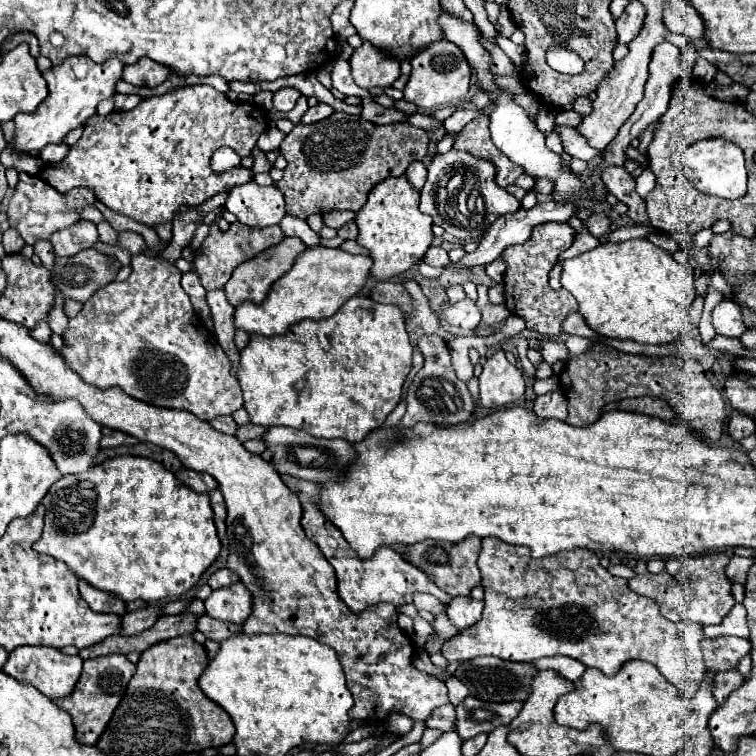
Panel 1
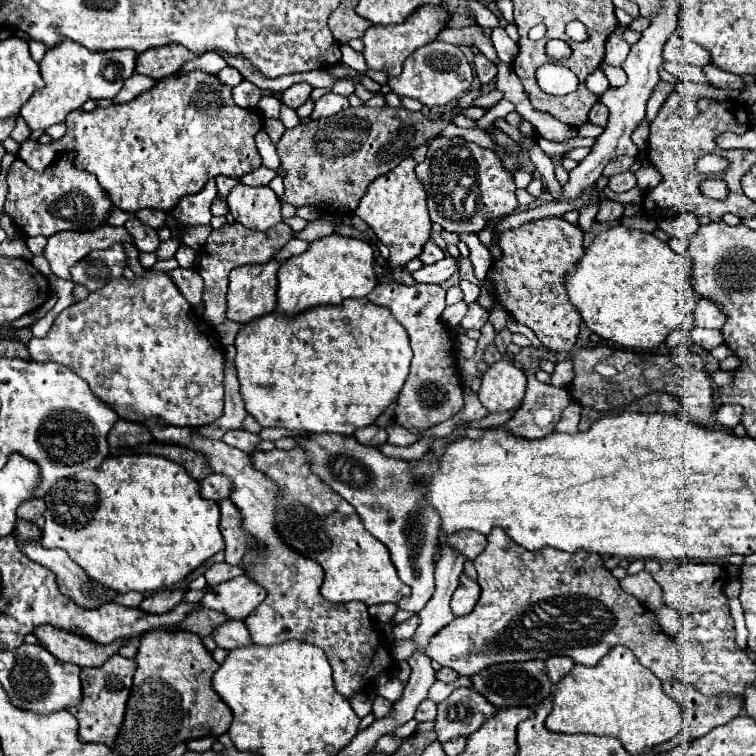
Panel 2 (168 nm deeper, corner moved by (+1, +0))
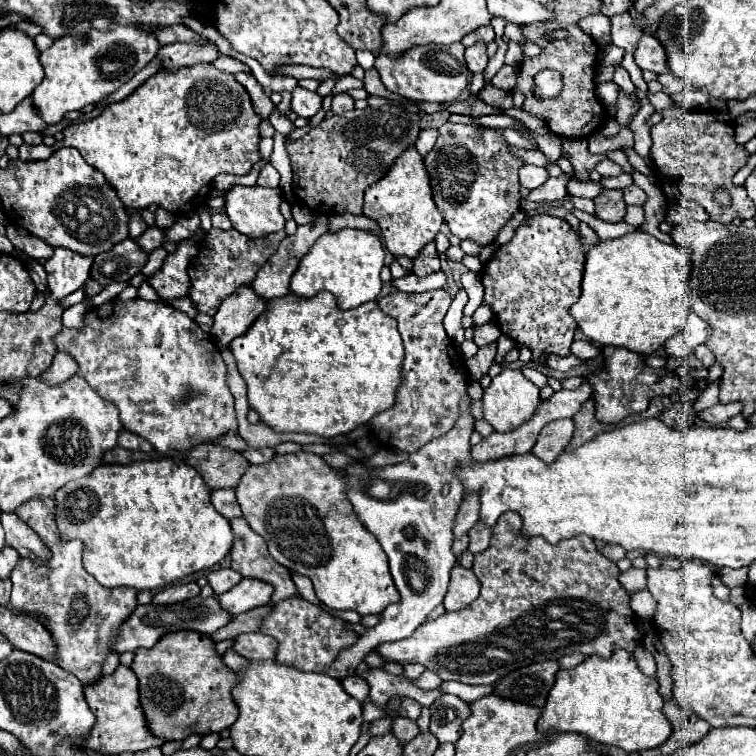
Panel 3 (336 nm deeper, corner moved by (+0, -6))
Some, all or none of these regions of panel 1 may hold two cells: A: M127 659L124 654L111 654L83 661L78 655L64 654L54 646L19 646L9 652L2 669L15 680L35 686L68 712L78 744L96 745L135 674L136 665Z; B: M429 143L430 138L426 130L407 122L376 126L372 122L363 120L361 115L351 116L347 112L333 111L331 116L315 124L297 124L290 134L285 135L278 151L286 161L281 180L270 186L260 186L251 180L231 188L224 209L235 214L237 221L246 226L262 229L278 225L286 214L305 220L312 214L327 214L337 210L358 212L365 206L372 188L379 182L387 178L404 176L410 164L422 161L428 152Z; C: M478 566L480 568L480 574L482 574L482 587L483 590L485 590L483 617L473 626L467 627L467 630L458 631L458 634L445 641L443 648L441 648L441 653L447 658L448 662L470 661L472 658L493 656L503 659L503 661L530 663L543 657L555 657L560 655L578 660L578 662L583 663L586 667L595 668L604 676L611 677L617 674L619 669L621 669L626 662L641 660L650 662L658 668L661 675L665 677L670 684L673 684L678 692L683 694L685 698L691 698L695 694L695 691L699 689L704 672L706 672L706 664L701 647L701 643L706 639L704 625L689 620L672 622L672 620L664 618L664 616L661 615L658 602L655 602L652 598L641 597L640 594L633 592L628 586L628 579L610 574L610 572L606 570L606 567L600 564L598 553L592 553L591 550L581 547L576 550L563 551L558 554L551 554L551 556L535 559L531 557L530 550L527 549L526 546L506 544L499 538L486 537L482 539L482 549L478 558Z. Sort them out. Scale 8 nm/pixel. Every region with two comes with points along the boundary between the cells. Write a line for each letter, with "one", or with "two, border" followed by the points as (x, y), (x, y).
A: two, border (84, 661), (71, 692), (54, 701)
B: two, border (274, 184), (282, 193), (284, 211), (286, 213)
C: one

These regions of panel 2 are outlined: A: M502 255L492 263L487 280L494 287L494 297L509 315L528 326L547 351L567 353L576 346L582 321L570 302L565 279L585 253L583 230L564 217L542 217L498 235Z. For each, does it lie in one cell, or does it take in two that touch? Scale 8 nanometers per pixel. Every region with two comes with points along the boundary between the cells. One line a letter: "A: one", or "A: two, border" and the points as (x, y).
A: one

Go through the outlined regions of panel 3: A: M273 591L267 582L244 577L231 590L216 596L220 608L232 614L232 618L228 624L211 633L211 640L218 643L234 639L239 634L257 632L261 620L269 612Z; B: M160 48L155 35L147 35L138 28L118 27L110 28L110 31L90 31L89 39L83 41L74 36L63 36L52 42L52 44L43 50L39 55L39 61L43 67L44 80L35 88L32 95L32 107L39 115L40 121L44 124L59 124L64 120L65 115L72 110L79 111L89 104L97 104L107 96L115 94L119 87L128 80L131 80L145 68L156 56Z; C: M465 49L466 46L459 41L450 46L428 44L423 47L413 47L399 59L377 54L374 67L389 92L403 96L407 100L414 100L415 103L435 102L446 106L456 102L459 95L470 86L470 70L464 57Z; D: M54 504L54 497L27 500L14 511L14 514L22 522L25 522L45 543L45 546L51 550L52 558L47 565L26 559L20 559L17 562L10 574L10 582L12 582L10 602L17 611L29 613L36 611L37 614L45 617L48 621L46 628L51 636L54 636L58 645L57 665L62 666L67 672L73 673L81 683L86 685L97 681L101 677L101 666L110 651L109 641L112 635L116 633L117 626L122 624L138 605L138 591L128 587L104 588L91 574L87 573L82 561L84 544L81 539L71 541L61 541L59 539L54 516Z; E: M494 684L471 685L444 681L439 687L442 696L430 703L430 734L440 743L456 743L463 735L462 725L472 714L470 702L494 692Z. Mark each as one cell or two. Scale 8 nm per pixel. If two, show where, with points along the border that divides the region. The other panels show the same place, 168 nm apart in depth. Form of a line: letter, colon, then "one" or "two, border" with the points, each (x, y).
A: two, border (267, 606), (259, 605), (232, 616)
B: one
C: one
D: one
E: two, border (442, 694), (452, 693), (469, 703)

